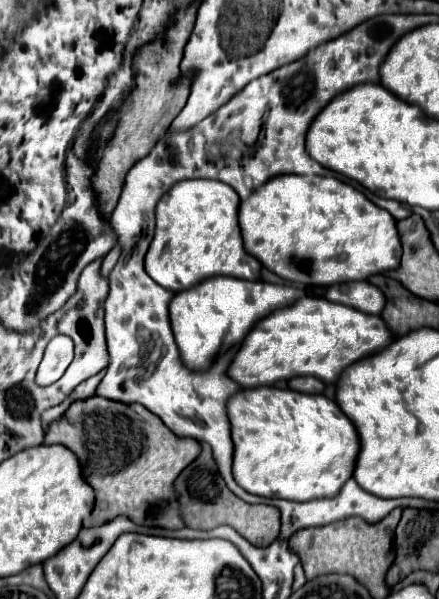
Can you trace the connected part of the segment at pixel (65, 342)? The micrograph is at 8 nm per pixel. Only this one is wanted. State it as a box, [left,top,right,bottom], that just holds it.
[36,334,74,386]

